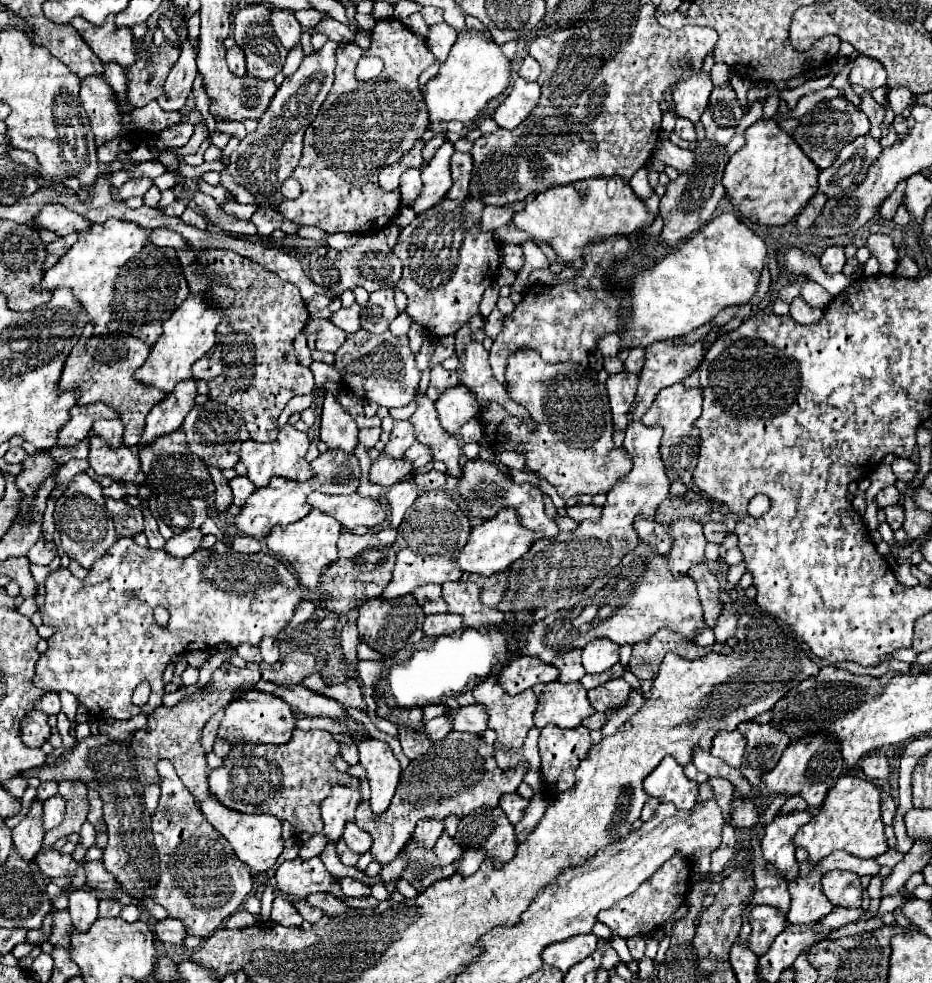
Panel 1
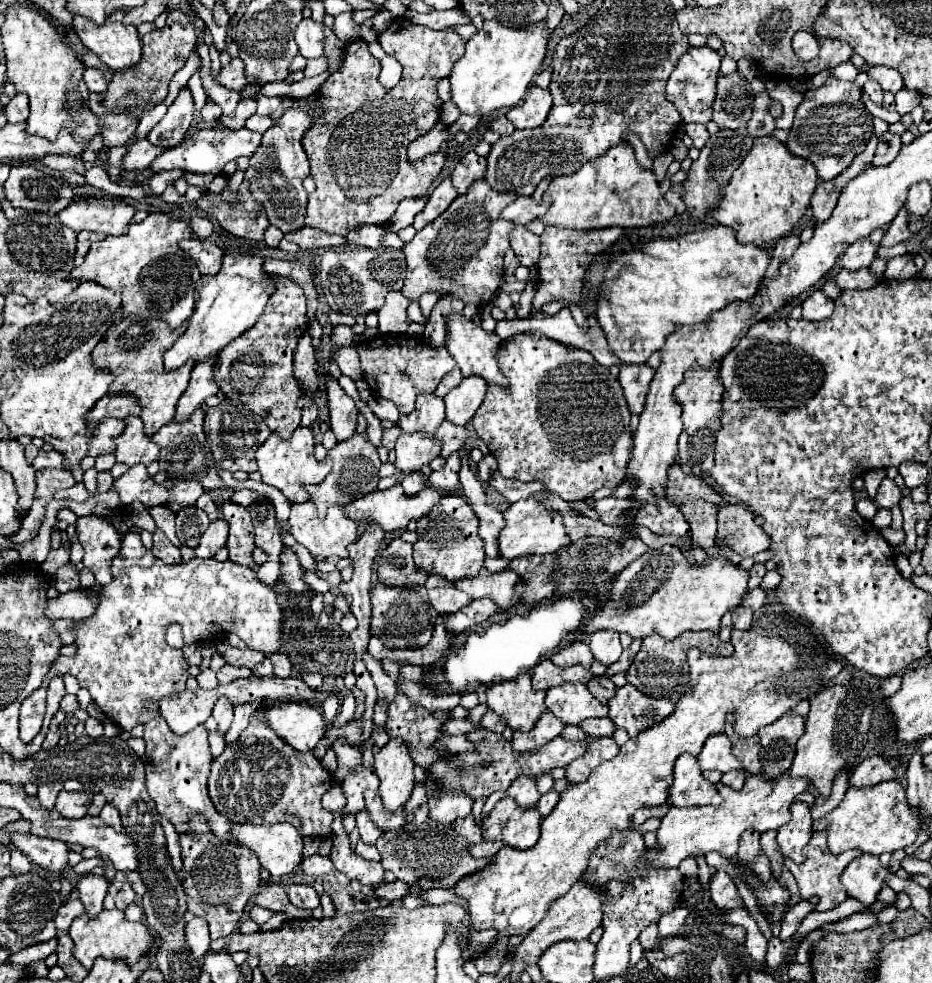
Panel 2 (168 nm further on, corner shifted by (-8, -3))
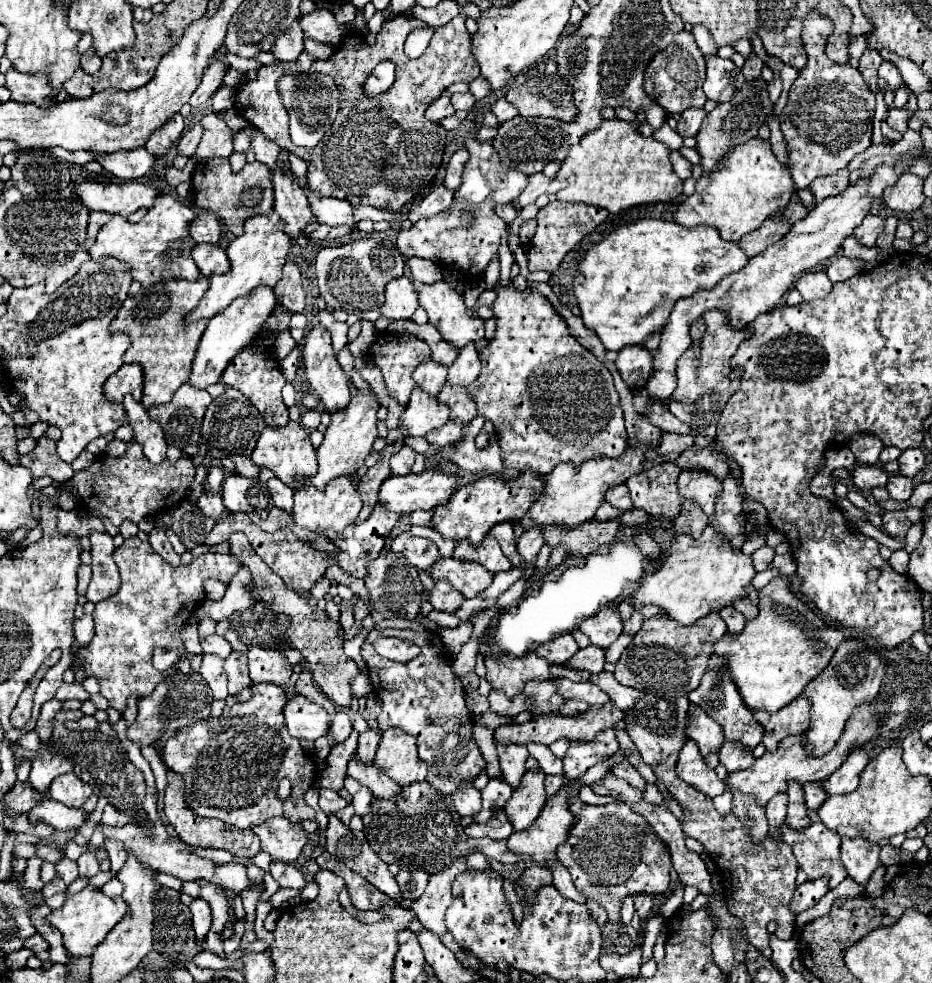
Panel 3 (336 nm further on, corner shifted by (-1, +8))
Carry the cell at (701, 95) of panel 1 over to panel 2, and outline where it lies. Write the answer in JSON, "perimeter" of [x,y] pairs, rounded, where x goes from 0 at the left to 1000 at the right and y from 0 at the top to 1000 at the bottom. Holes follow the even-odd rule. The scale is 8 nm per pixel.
{"perimeter":[[[755,47],[755,49],[740,49],[736,53],[736,57],[732,57],[723,69],[723,73],[717,79],[715,85],[715,102],[719,102],[732,122],[738,124],[751,124],[751,126],[760,126],[764,122],[764,104],[766,104],[766,85],[768,85],[768,77],[773,71],[773,57],[770,53],[766,53],[764,49]]]}

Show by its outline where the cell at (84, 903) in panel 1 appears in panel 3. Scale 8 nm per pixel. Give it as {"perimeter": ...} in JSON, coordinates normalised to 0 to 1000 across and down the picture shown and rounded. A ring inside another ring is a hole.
{"perimeter":[[[91,866],[85,874],[83,874],[83,882],[85,882],[85,892],[89,894],[100,894],[106,888],[106,878],[100,866]]]}

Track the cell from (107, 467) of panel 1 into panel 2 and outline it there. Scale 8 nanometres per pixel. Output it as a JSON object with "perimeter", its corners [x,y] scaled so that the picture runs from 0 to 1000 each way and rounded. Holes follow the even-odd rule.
{"perimeter":[[[135,423],[135,437],[122,450],[124,450],[124,470],[133,470],[137,474],[155,472],[163,484],[170,480],[172,456],[170,452],[163,450],[161,444],[155,442],[150,423]]]}

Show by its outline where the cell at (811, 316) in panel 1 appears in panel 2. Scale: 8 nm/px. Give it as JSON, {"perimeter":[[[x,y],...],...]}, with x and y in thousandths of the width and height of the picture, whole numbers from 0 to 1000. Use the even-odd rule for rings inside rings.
{"perimeter":[[[873,295],[861,307],[861,323],[869,326],[869,328],[886,326],[893,319],[893,313],[895,313],[895,307],[891,303],[886,303],[886,299],[882,295]]]}

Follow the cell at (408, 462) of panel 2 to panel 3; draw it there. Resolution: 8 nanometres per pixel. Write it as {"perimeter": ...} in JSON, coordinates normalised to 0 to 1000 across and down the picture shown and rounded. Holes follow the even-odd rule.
{"perimeter":[[[450,394],[443,396],[441,406],[428,426],[432,449],[439,445],[456,445],[460,438],[471,436],[480,430],[482,416],[467,404],[458,402]]]}

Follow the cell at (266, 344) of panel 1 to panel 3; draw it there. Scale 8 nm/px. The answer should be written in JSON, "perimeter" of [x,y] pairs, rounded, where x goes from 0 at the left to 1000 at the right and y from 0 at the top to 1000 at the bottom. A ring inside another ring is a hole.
{"perimeter":[[[267,349],[265,353],[261,353],[252,365],[248,365],[248,369],[244,371],[244,375],[237,381],[237,390],[241,394],[250,394],[254,398],[259,398],[274,414],[276,418],[282,422],[284,430],[291,434],[304,434],[310,428],[308,422],[308,412],[302,406],[302,396],[306,392],[304,379],[299,375],[299,367],[295,361],[295,355],[282,355],[282,357],[274,357],[271,349]]]}

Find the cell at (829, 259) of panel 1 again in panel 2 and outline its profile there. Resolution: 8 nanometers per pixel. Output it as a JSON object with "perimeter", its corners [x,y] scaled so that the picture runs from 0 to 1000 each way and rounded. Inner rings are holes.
{"perimeter":[[[925,242],[921,246],[916,246],[908,258],[903,260],[903,271],[908,275],[923,275],[923,273],[931,273],[938,262],[942,258],[942,250],[938,250],[931,242]]]}

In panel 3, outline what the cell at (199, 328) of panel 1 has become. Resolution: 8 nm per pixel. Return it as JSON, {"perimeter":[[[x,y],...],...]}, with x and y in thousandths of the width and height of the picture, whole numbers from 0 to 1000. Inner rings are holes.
{"perimeter":[[[295,215],[286,217],[286,219],[278,219],[278,221],[269,221],[263,227],[263,237],[253,241],[246,251],[241,253],[248,274],[239,280],[229,278],[224,282],[226,290],[222,294],[222,298],[218,300],[216,308],[211,314],[207,314],[201,322],[198,322],[198,331],[211,329],[216,325],[226,325],[233,318],[237,318],[250,304],[269,298],[271,294],[276,294],[278,290],[289,290],[295,292],[295,288],[302,284],[302,272],[308,266],[308,257],[310,257],[310,249],[312,249],[312,241],[308,241],[304,237],[304,225],[299,223],[299,219]]]}

